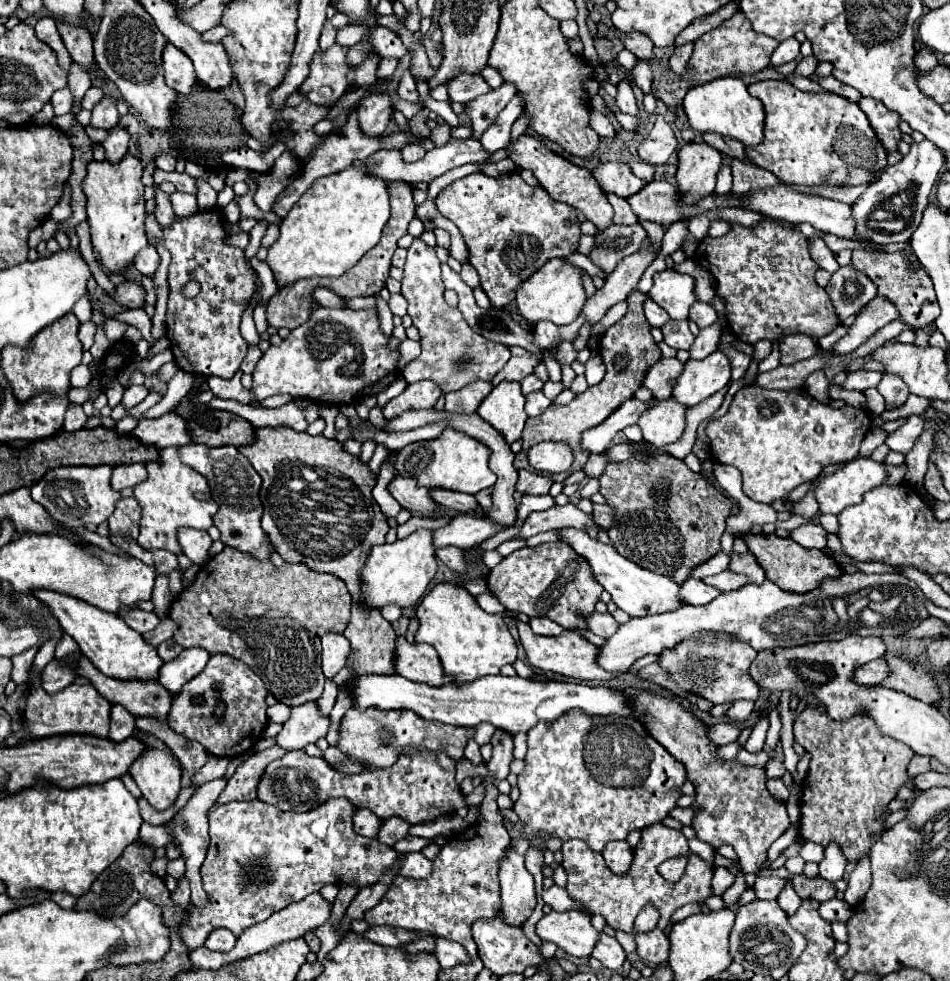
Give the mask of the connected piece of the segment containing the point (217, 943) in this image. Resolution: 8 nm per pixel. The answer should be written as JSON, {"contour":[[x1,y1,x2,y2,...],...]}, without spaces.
{"contour":[[213,929,213,933,209,933,205,947,211,951,231,951,235,947,235,935,229,929]]}

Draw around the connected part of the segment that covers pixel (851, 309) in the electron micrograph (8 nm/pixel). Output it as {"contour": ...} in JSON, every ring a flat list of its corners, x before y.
{"contour":[[847,265,833,273,825,291,829,293,837,319,843,323,847,317,855,315,857,309,865,307,875,297,877,287,869,277,857,273,851,265]]}

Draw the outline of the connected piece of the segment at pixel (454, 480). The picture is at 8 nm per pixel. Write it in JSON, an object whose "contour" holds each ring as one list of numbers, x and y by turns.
{"contour":[[445,427,443,435,439,435,437,439,431,441,417,441,411,443,403,449,397,451,399,459,397,459,397,469,399,471,409,471,413,473,413,477,417,479,417,483,421,487,443,487,443,489,451,489,451,491,461,491,461,493,469,493,475,495,481,489,487,489,495,483,495,475,489,469,489,447,483,445,481,441,477,441,475,437,469,437,453,427]]}

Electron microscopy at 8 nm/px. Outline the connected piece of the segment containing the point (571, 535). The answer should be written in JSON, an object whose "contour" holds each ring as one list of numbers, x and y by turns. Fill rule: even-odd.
{"contour":[[559,529,557,533,559,533,559,539,563,543,567,543,573,551,577,551,577,555,587,559,587,563,591,565,595,581,601,583,605,587,605,591,609,591,613,603,619,609,623,609,625,613,629,613,631,617,657,615,657,613,665,613,665,611,671,611,671,609,677,609,683,605,677,597,679,585,673,579,669,579,665,575,657,575,649,569,643,569,643,567,635,565,633,561,627,561,611,545,601,543,597,539,591,539,581,529]]}

